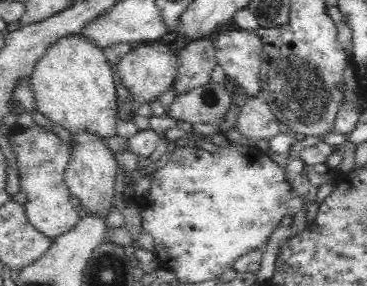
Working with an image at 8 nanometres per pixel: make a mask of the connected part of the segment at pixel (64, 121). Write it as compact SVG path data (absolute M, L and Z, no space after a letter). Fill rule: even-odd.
M65 34L52 42L30 73L30 89L37 110L49 121L71 132L91 129L101 137L117 135L117 92L115 69L96 41L82 34Z

